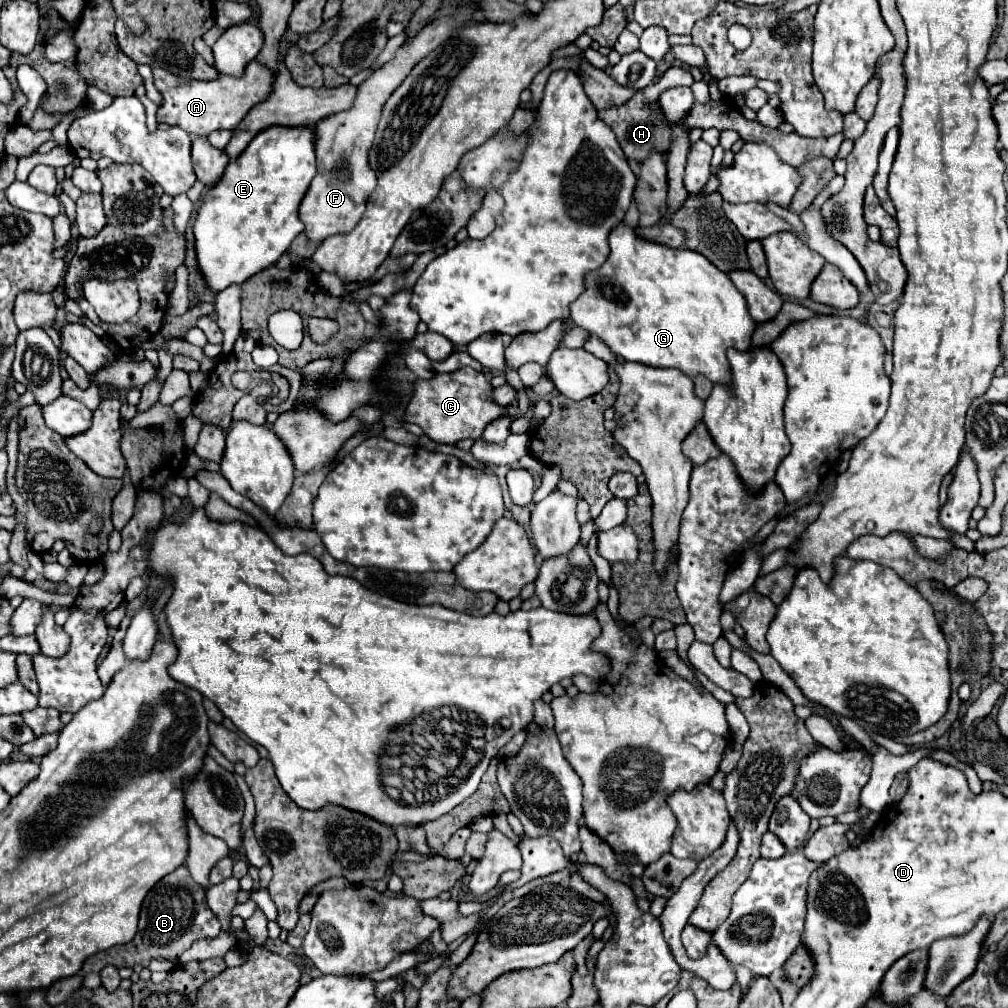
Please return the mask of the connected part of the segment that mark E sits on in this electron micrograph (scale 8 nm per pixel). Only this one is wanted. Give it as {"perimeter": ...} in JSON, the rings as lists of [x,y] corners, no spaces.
{"perimeter":[[[268,126],[252,138],[252,142],[236,160],[230,160],[224,178],[204,194],[194,222],[194,236],[198,266],[206,276],[208,288],[222,292],[230,284],[242,284],[250,276],[276,264],[292,240],[304,230],[304,224],[298,218],[298,208],[310,186],[310,180],[316,174],[314,148],[314,126]]]}

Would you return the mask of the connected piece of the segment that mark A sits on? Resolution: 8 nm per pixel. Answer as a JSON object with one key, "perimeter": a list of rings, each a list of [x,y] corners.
{"perimeter":[[[250,62],[240,78],[220,74],[216,80],[208,80],[208,82],[204,80],[184,82],[174,74],[162,68],[156,68],[154,86],[164,96],[162,104],[158,106],[158,122],[180,126],[182,130],[194,136],[208,136],[210,132],[220,130],[220,128],[234,130],[256,102],[262,102],[262,98],[268,98],[272,80],[274,76],[270,74],[270,70],[258,62]]]}

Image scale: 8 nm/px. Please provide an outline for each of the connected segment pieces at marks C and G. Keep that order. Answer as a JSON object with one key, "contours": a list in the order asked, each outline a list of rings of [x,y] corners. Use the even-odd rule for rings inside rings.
{"contours":[[[[468,366],[458,368],[450,374],[436,374],[430,380],[418,378],[414,382],[414,392],[406,404],[404,418],[406,422],[418,424],[424,430],[424,434],[434,442],[456,444],[464,438],[476,440],[482,436],[484,428],[490,422],[508,416],[506,408],[492,400],[492,392],[494,386],[486,378],[486,374],[476,372]]],[[[620,222],[618,226],[612,228],[610,232],[610,256],[608,260],[598,268],[598,270],[592,270],[586,274],[584,278],[584,294],[570,304],[570,318],[574,320],[576,326],[588,330],[592,336],[598,336],[614,354],[622,356],[624,360],[632,360],[632,362],[640,362],[640,364],[646,364],[646,366],[652,366],[652,368],[678,368],[682,370],[684,374],[688,376],[696,376],[696,374],[704,374],[708,376],[712,382],[730,382],[730,366],[728,366],[728,360],[726,360],[726,348],[736,348],[736,350],[746,350],[750,348],[750,336],[754,332],[754,326],[756,322],[750,318],[748,314],[748,308],[746,308],[746,300],[744,296],[736,290],[734,282],[722,272],[722,270],[716,270],[716,266],[712,266],[712,262],[708,262],[708,258],[704,258],[702,254],[696,254],[694,250],[688,250],[688,248],[668,248],[668,246],[662,246],[658,242],[652,242],[652,240],[644,240],[636,234],[636,228],[628,226],[626,222]],[[604,284],[612,284],[616,286],[622,294],[624,294],[624,300],[610,300],[602,294],[602,286]]]]}

